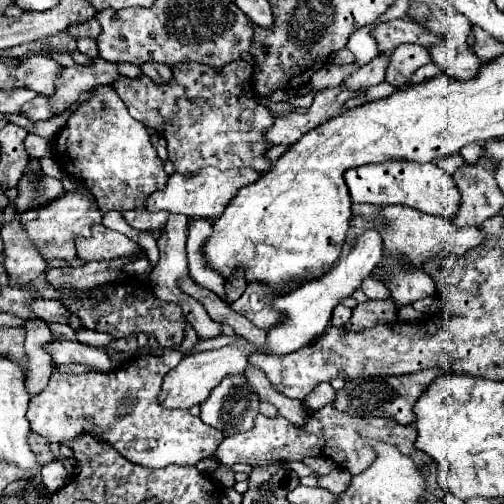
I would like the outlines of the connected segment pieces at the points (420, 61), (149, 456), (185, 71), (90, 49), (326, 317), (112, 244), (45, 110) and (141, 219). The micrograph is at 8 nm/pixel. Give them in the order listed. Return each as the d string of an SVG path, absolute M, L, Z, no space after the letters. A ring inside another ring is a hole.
M402 44L402 46L394 48L390 54L390 66L386 70L386 82L392 86L404 86L410 82L412 74L428 62L432 62L432 58L428 56L428 50L424 46Z
M166 348L162 356L136 356L128 364L106 374L62 374L54 370L48 386L30 400L30 428L56 444L84 434L96 436L96 440L112 444L112 448L132 464L146 468L166 468L170 464L194 466L214 456L224 436L188 410L168 410L158 404L156 398L162 378L168 370L178 366L180 360L182 354L178 350Z
M234 60L220 72L208 68L206 64L176 64L172 66L172 76L174 78L168 84L154 84L148 80L148 76L120 76L120 80L110 86L136 120L140 120L146 128L154 128L160 136L166 138L168 158L178 174L192 174L206 166L214 166L218 170L246 166L258 172L268 172L272 168L272 162L266 158L266 152L272 148L272 144L264 140L264 128L272 126L272 114L264 104L258 102L258 96L250 84L252 66L248 62Z
M80 38L78 40L78 50L90 58L96 58L98 56L98 46L96 46L96 40L94 38Z
M366 230L356 246L350 248L348 254L342 254L340 260L328 270L320 280L312 280L312 284L302 284L296 288L296 292L288 292L288 296L278 296L274 300L274 306L284 312L284 320L268 330L268 354L272 356L284 356L290 352L300 350L302 346L308 346L312 340L316 340L320 334L324 334L326 326L330 324L330 316L336 304L340 304L344 298L352 296L354 290L360 288L362 280L372 274L372 270L382 260L382 238L374 230Z
M102 224L92 226L92 236L82 238L76 236L76 256L82 262L92 260L112 260L120 256L134 256L140 252L140 246L132 242L128 236L108 230Z
M38 96L36 100L30 100L26 106L24 106L24 112L20 112L24 118L32 120L32 122L38 122L38 120L50 120L50 108L46 104L46 98Z
M132 210L124 212L124 220L134 230L158 230L168 222L168 212L148 212L148 210Z

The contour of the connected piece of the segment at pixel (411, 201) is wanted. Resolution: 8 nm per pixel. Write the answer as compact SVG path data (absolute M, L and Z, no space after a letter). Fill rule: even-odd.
M388 160L380 164L368 164L352 168L344 174L352 202L354 204L402 204L412 206L414 210L436 214L446 220L454 220L460 208L460 192L450 174L436 166L436 162L418 164L418 162L404 162L404 160Z

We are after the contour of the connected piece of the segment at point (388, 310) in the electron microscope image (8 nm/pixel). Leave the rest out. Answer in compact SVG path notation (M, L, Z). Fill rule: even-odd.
M368 300L354 308L354 316L346 322L346 330L364 330L376 324L388 324L396 320L394 302L388 300Z

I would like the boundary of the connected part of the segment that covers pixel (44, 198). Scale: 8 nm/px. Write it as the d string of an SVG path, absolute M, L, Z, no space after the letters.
M38 176L38 178L22 178L18 184L18 198L16 198L16 210L24 212L42 204L52 202L64 192L64 186L60 180L50 176Z

